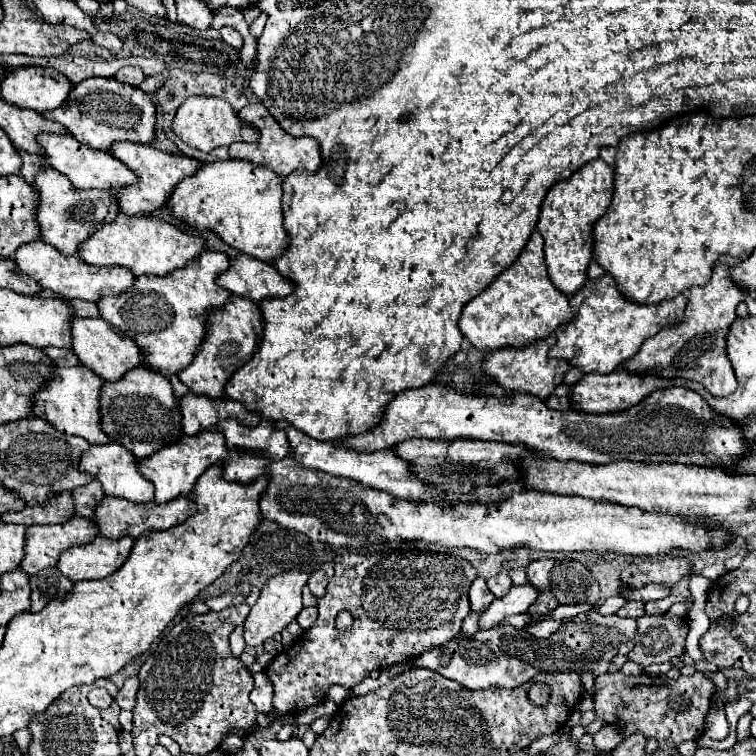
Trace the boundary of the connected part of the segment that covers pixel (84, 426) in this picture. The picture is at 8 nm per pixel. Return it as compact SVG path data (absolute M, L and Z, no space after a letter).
M81 365L69 369L57 369L53 381L37 393L33 401L33 411L37 417L45 417L61 433L79 435L87 439L91 445L105 445L109 443L109 435L101 429L101 413L99 413L101 407L99 393L103 383L105 383L103 377L97 377L97 373Z

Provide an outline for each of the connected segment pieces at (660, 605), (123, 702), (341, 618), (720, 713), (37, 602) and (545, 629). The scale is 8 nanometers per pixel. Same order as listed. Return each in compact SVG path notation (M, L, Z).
M669 595L665 599L657 601L649 601L645 603L644 609L647 615L660 615L668 611L669 607L674 603L685 603L689 598L683 596Z
M129 677L125 681L125 685L119 689L115 701L121 709L133 709L135 705L135 695L137 695L137 689L139 689L139 679L137 677Z
M341 611L339 615L337 615L337 619L335 619L335 627L337 627L337 631L349 631L351 627L353 627L353 615L349 613L349 611Z
M715 687L715 695L711 699L711 709L705 717L705 735L711 739L725 739L729 735L729 723L725 717L725 707L719 697L719 689Z
M49 567L31 577L31 611L41 611L51 599L63 599L73 583L57 567Z
M539 621L535 625L525 627L525 631L531 633L531 635L535 635L535 637L551 637L551 633L555 633L561 623L563 621Z

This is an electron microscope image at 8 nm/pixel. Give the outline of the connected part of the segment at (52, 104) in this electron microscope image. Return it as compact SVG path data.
M19 67L7 73L1 83L1 97L11 105L33 109L41 115L61 107L73 83L51 67Z

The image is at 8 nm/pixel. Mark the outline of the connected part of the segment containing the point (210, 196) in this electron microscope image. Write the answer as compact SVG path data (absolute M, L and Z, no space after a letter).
M217 159L213 163L205 163L195 175L185 177L169 197L167 205L173 209L173 215L183 219L187 225L197 229L211 229L221 235L221 239L267 263L273 263L281 253L289 247L289 233L283 227L283 213L281 213L281 197L283 197L283 177L277 177L271 169L261 169L261 165L253 165L251 161L233 161L233 159Z

